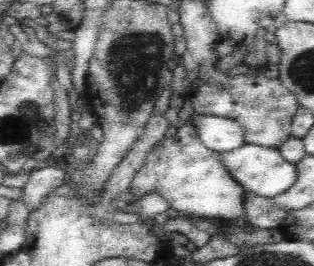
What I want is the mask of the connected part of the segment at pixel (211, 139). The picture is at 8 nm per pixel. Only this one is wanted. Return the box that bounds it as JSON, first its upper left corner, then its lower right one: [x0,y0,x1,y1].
[190,113,245,152]

